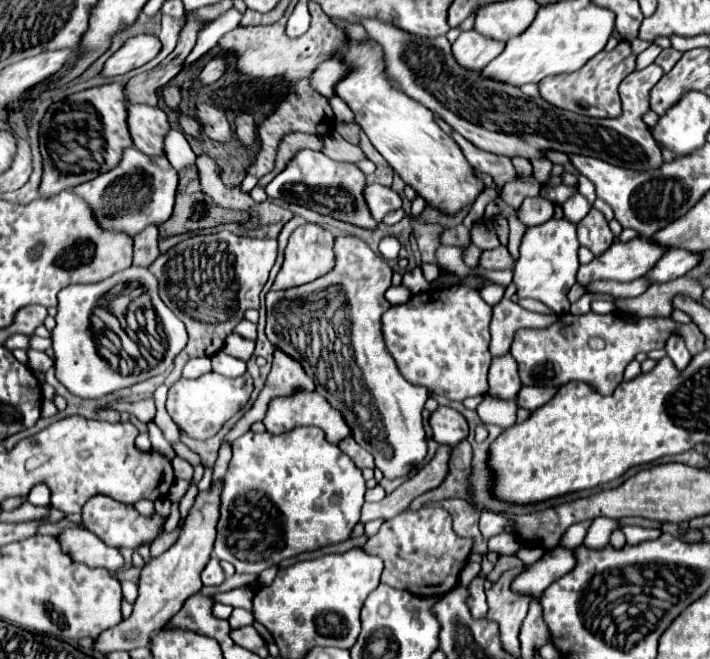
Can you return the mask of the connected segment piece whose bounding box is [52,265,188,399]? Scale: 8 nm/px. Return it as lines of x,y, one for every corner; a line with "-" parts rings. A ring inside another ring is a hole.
132,265
104,281
98,283
88,283
88,285
68,285
58,293
58,313
56,313
56,327
52,331
52,349
56,353
56,377
58,381
74,395
84,397
84,399
98,399
104,397
116,389
130,387
134,383
146,381
154,375
160,375
170,367
172,359
184,349
188,341
184,323
162,303
159,296
158,282
148,268
-
130,281
142,283
143,289
150,296
153,309
162,323
164,333
166,333
166,349
164,353
150,353
142,351
140,357
134,357
122,349
120,343
110,341
106,335
98,337
96,329
92,327
92,313
94,307
98,305
100,297
108,293
114,285
124,285

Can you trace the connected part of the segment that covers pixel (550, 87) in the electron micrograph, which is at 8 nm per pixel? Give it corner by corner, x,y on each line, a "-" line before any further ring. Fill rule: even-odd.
618,43
614,51
602,51
596,57
592,57
584,67
580,67
574,73
566,75
552,75
540,81
540,93
542,97
562,109
588,115
588,117
618,117
622,113
618,85
624,77
628,77
636,69
636,57
630,49
630,43

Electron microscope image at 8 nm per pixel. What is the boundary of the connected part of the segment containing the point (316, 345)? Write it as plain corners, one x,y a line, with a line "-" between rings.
336,237
334,251
336,265
326,277
302,287
266,293
266,337
276,349
300,361
306,375
314,381
316,393
320,393
334,409
342,413
348,427
352,429
352,437
358,441
358,445
374,455
376,467
384,473
384,477
406,477
426,459
428,445
420,413
428,399
428,389
406,381
384,345
380,317
390,307
390,303
384,299
384,293
390,287
392,269
358,237

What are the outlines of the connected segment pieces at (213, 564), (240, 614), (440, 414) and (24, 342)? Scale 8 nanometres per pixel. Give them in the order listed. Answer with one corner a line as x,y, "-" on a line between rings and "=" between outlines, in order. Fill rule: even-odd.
216,557
210,559
210,563
206,565
206,569
202,571
202,583
204,585
220,585
224,581
224,571
218,563
=
234,609
232,615
228,617
228,623
230,623
232,629
234,629
234,627
244,627
244,625
252,625
252,623
254,623
254,617
252,617
252,613
246,611
246,609
=
440,405
430,415
430,427
432,427
432,439
440,445
456,447
468,435
466,419
458,411
444,405
=
16,333
16,335
12,335
12,337
6,341
6,347
8,347
10,351
14,351
14,349
30,349
30,337
26,337
26,335
22,335
22,333

